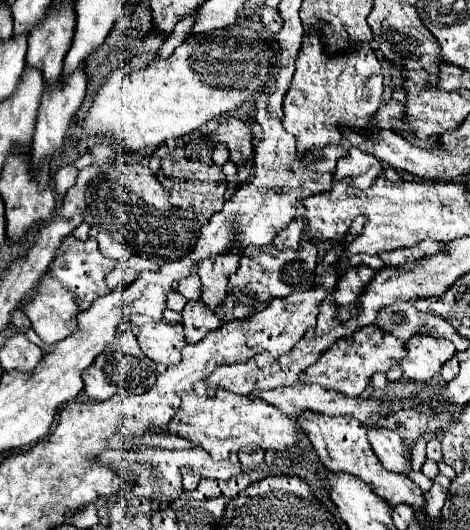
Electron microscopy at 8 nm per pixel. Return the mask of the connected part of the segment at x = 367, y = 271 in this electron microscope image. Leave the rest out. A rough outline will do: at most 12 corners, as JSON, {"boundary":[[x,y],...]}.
{"boundary":[[359,264],[339,278],[333,292],[341,318],[355,302],[375,270]]}

